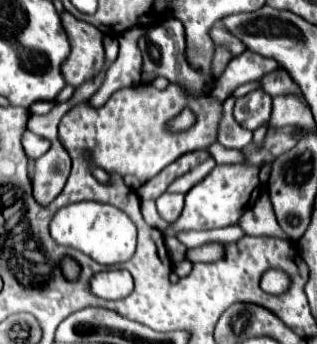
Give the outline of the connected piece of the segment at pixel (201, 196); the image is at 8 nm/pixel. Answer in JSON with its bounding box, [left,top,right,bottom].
[163,164,261,236]

